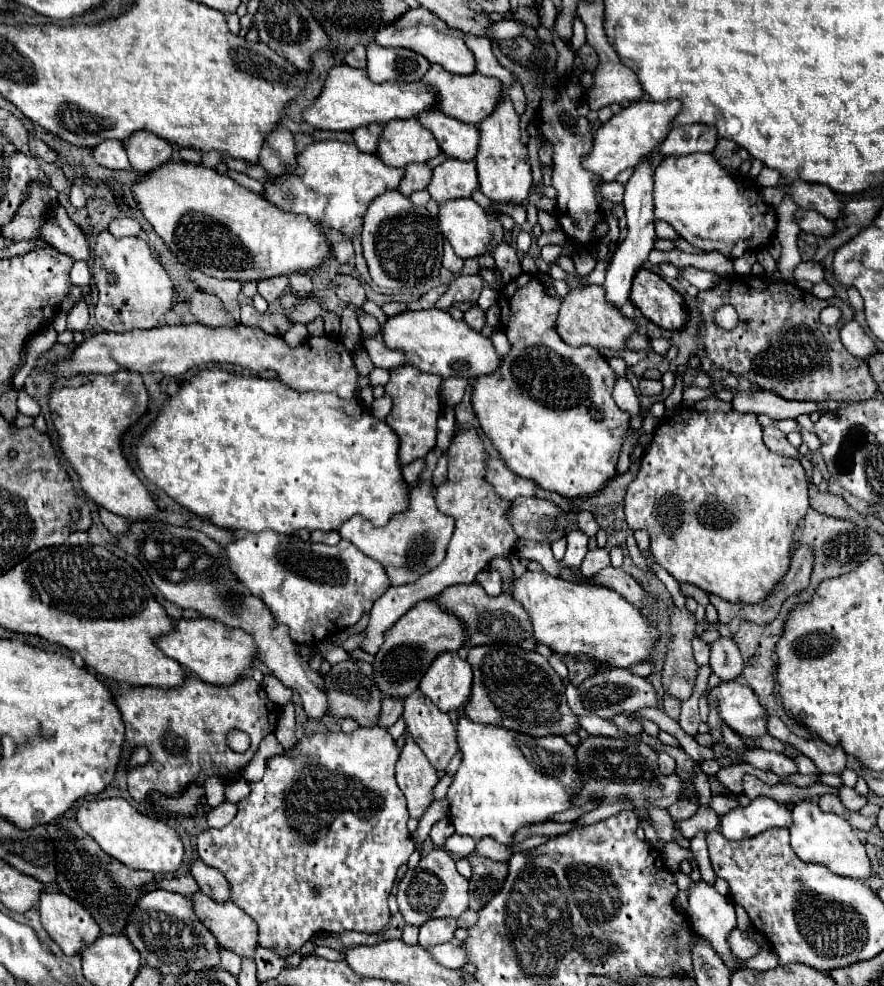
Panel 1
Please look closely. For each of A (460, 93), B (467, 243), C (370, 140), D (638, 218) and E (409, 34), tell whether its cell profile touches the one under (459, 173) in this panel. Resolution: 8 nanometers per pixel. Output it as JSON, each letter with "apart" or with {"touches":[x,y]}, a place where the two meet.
{"A":"apart","B":{"touches":[455,199]},"C":"apart","D":"apart","E":"apart"}

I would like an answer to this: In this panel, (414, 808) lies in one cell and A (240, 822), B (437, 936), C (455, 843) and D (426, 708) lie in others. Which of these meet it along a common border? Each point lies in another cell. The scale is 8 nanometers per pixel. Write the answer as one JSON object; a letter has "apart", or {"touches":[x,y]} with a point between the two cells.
{"A":{"touches":[399,786]},"B":"apart","C":"apart","D":{"touches":[423,752]}}

